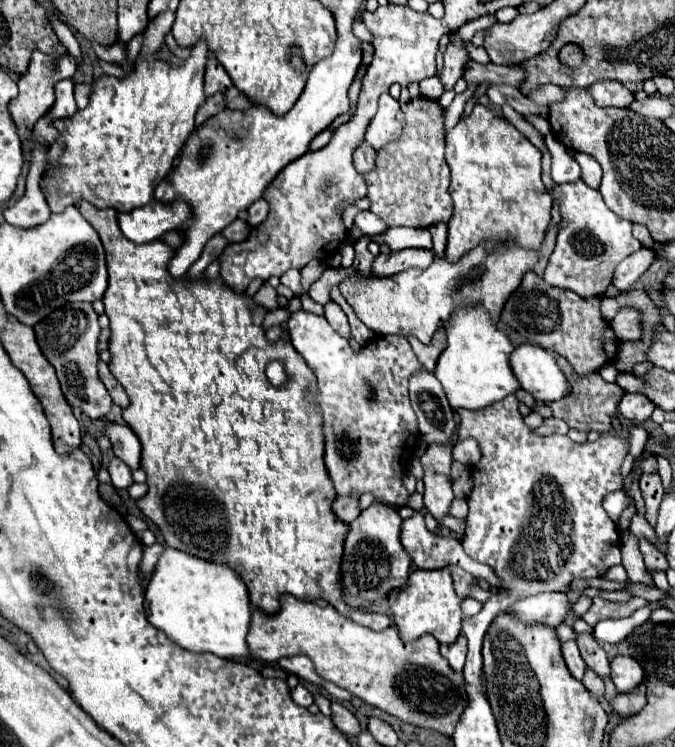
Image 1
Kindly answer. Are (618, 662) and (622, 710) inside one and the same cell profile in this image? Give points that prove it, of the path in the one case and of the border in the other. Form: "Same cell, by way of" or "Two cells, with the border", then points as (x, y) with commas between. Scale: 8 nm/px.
Two cells, with the border (619, 693), (631, 692), (631, 690), (638, 688), (639, 684), (641, 684), (642, 682), (642, 677), (645, 676)

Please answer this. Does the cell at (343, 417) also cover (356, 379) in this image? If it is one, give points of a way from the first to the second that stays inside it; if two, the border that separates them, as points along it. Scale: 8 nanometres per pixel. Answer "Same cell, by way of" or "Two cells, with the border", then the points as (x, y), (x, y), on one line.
Same cell, by way of (356, 400)

